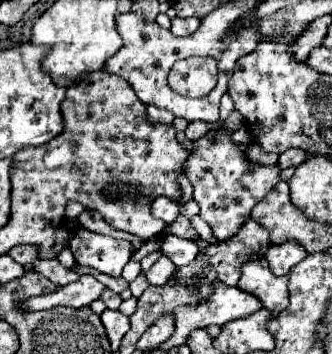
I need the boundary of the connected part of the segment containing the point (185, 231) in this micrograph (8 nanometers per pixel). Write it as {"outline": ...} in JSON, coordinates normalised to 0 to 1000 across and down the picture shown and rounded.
{"outline":[[[539,607],[515,636],[503,636],[503,658],[539,664],[539,669],[575,675],[575,681],[593,681],[593,675],[599,675],[599,664],[593,664],[593,653],[575,641],[569,619],[563,619],[563,613],[545,613],[545,607]]]}

